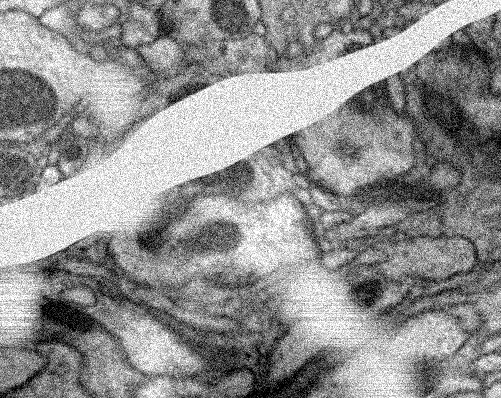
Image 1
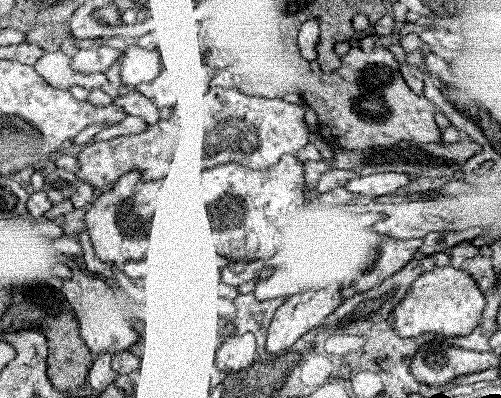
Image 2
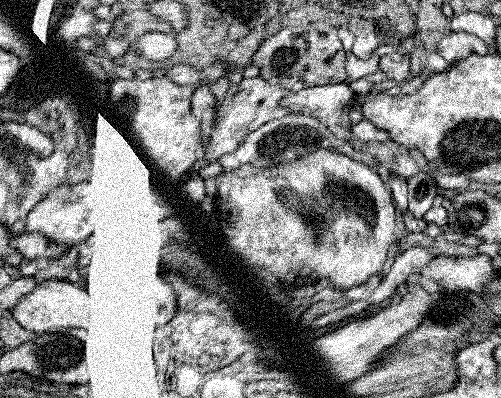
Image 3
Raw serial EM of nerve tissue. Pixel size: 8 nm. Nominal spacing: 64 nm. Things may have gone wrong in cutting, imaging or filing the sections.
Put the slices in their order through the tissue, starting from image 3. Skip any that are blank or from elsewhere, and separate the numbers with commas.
3, 1, 2

